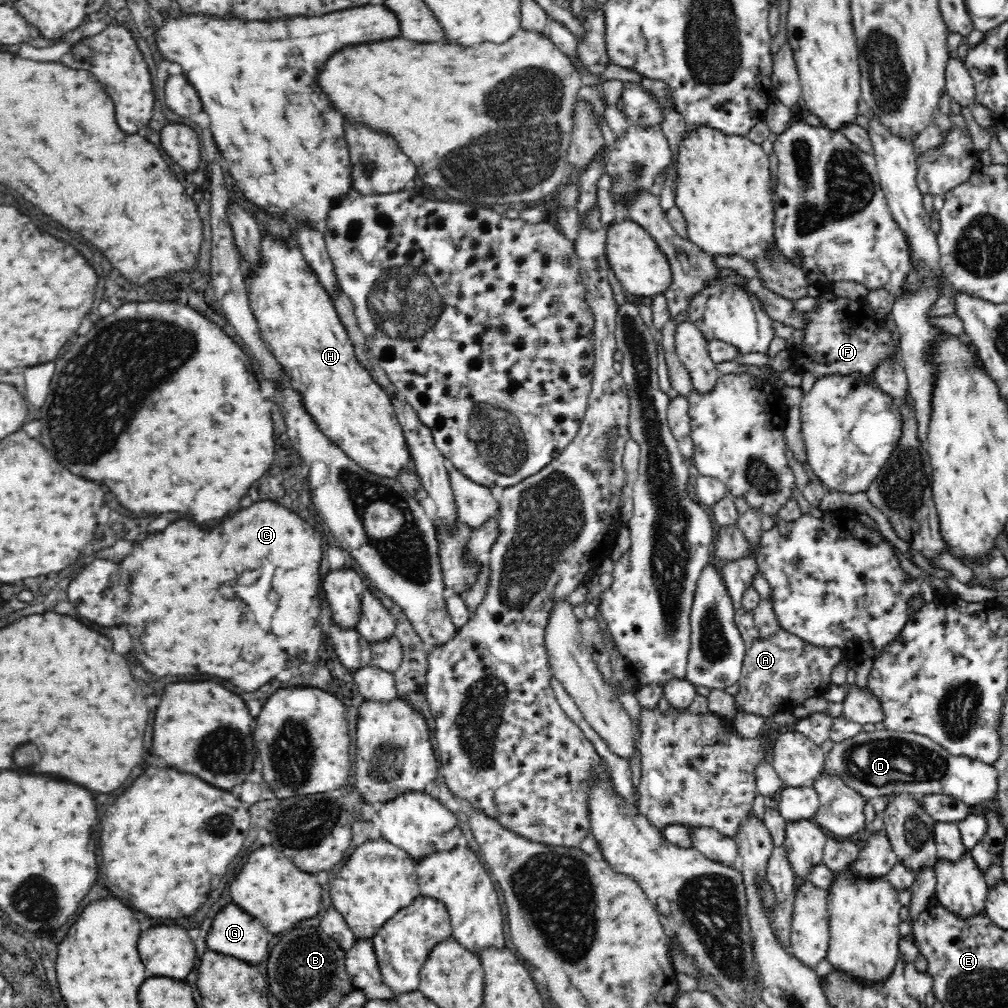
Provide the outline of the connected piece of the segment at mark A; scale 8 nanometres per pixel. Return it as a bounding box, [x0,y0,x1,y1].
[734,596,843,718]

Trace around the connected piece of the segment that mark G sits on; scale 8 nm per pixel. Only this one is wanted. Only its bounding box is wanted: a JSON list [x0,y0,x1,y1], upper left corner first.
[208,904,272,964]

